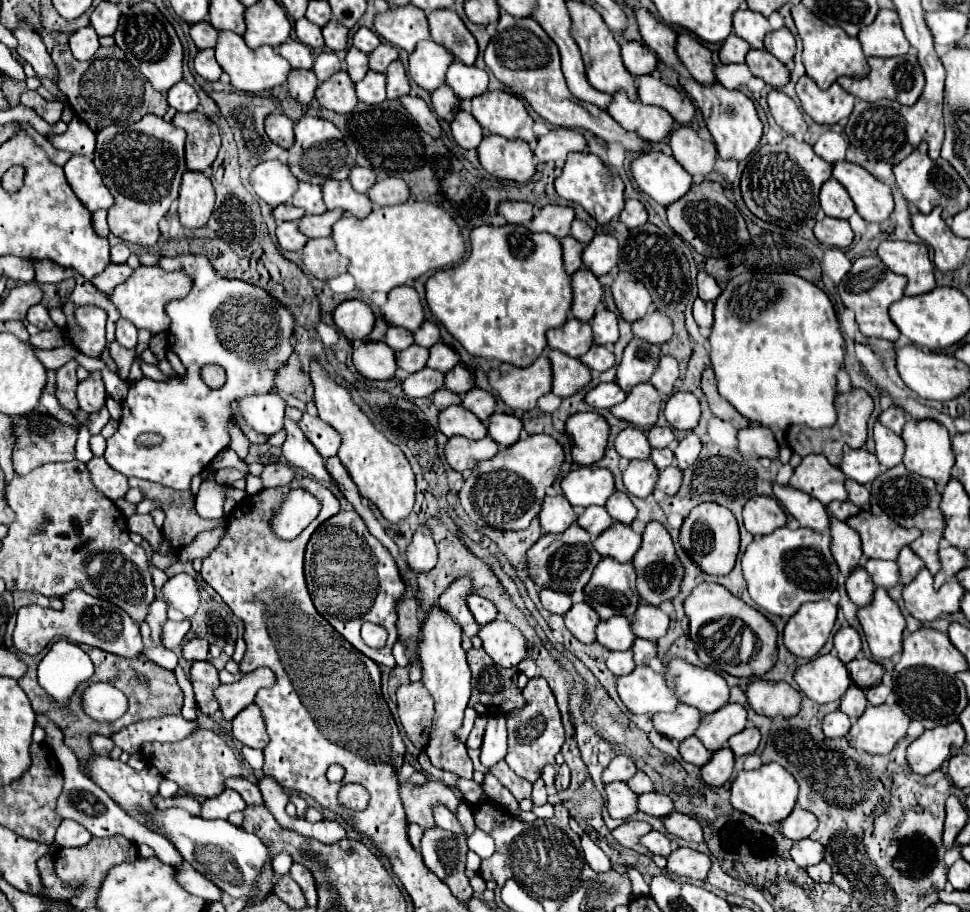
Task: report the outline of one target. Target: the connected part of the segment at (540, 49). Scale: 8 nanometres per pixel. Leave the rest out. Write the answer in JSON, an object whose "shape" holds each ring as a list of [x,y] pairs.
{"shape":[[[500,11],[500,19],[496,25],[496,33],[490,39],[486,51],[484,51],[484,63],[494,73],[494,77],[504,83],[508,89],[512,89],[514,95],[526,99],[530,107],[548,123],[556,127],[568,127],[568,129],[588,129],[596,137],[604,139],[606,143],[618,141],[630,151],[642,151],[646,145],[644,139],[640,139],[636,133],[624,131],[604,109],[584,103],[576,99],[568,87],[566,79],[560,69],[560,55],[552,39],[544,33],[544,29],[532,19],[532,17],[512,17],[506,11]]]}

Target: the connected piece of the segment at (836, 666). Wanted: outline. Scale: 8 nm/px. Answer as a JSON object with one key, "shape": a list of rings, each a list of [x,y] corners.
{"shape":[[[820,655],[800,665],[794,673],[794,681],[798,683],[800,691],[816,703],[840,701],[852,685],[844,663],[834,655]]]}

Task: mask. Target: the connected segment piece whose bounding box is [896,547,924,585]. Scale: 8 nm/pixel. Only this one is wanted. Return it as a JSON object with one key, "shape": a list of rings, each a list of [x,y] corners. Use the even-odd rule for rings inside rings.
{"shape":[[[904,547],[904,549],[900,551],[896,563],[898,563],[898,567],[900,567],[900,583],[902,583],[902,585],[910,583],[910,581],[916,577],[916,573],[924,567],[922,559],[920,559],[918,555],[914,555],[914,553],[910,551],[910,547]]]}

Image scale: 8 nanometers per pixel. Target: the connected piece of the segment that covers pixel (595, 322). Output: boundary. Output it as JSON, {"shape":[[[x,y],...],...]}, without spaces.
{"shape":[[[598,309],[590,321],[594,343],[596,345],[612,345],[618,339],[618,319],[608,309]]]}

